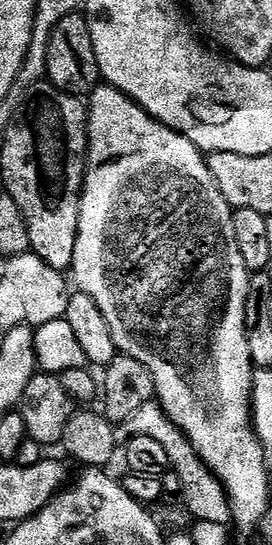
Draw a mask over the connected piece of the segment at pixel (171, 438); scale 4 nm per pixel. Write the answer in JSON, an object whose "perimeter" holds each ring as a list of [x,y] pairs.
{"perimeter":[[[153,402],[142,406],[142,410],[138,410],[138,414],[134,414],[119,425],[118,432],[124,438],[133,436],[154,438],[156,442],[162,442],[162,446],[166,446],[166,454],[170,454],[172,468],[180,475],[178,480],[183,485],[182,504],[188,507],[193,521],[218,522],[225,526],[233,523],[232,504],[228,501],[226,490],[220,485],[220,479],[208,471],[208,467],[197,454],[196,447],[189,442],[188,437],[181,432],[176,423],[164,413],[164,409],[160,407],[159,403]]]}

